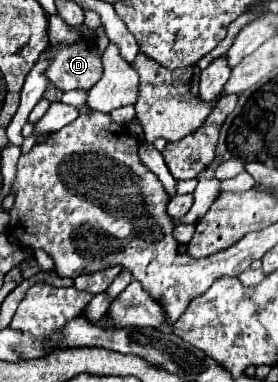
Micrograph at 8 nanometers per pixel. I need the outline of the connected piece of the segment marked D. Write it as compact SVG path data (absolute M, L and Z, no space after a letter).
M56 45L46 77L62 91L90 89L102 77L102 59L94 45Z

